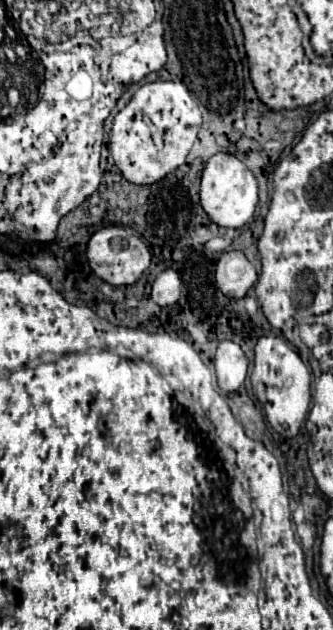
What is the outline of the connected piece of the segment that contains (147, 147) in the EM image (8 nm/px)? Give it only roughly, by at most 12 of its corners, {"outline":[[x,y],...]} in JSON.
{"outline":[[144,84],[114,116],[132,184],[184,164],[200,124],[184,84]]}

